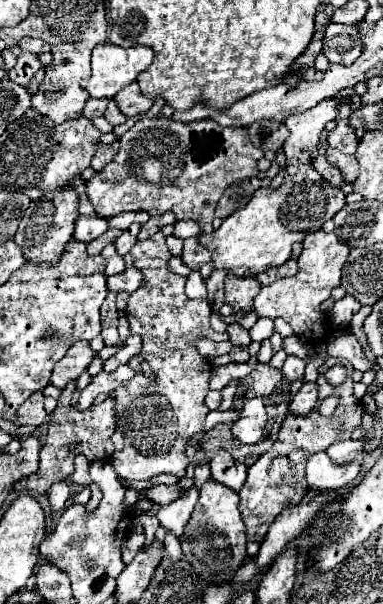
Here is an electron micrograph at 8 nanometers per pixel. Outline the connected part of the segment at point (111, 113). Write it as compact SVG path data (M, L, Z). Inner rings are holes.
M114 99L108 103L108 107L106 107L106 111L104 111L104 117L106 117L106 121L108 121L110 125L114 125L114 127L126 121L124 115L118 111L118 105L114 103Z

